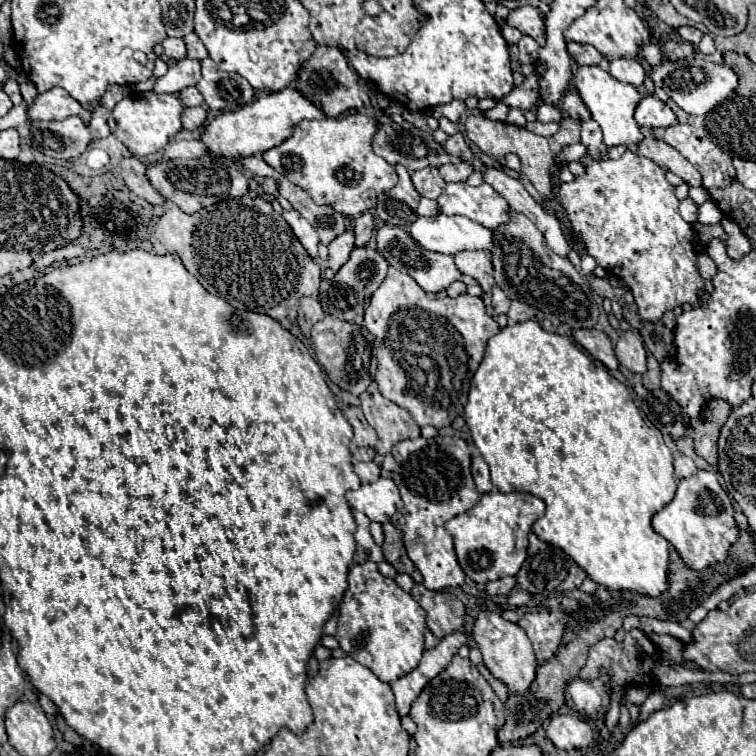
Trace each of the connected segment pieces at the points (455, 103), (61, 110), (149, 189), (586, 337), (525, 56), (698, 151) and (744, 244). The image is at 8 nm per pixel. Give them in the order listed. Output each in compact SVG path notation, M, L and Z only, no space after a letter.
M451 100L449 104L435 106L435 108L431 110L431 116L435 116L435 118L445 116L445 118L449 118L451 122L459 122L461 114L465 114L465 112L467 112L467 106L465 106L463 100Z
M51 88L49 92L43 92L37 96L29 110L31 120L65 120L69 116L79 116L87 124L91 120L91 110L83 108L75 98L69 96L63 88Z
M125 158L121 162L121 176L123 176L127 188L131 192L135 192L139 198L147 200L149 204L159 204L161 206L165 202L165 198L151 186L145 172L147 172L145 164L137 158Z
M581 328L581 330L573 330L573 338L577 344L581 344L593 358L601 360L609 370L617 370L619 368L619 362L617 362L617 356L613 352L613 346L611 346L611 340L605 332L599 332L595 328L587 330L587 328Z
M523 36L517 44L519 48L519 60L521 62L529 62L529 64L535 64L537 60L537 50L539 50L539 44L531 38L531 36Z
M673 124L665 128L663 140L679 150L701 174L703 188L725 188L735 180L731 156L711 142L705 128L691 124Z
M723 220L721 226L725 228L725 232L729 234L727 236L727 254L733 258L733 260L741 260L745 254L751 252L751 246L749 246L749 240L747 236L743 234L743 230L739 230L739 226L735 226L735 222L731 220Z

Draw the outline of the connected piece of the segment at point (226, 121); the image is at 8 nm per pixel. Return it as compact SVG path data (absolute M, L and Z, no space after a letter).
M285 88L281 92L261 96L251 104L241 106L235 112L221 112L205 126L199 142L205 144L207 150L215 156L247 158L247 156L263 154L273 146L279 146L283 140L291 136L293 128L301 120L319 120L319 118L323 118L323 112L315 104L307 102L307 98L303 98L297 90Z

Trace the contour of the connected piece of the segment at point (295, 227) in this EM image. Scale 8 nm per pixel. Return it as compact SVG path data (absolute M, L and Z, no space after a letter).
M289 210L283 212L283 218L287 220L287 224L291 226L291 230L295 232L295 236L299 238L299 242L303 244L303 248L307 250L307 254L311 258L317 258L317 244L319 244L319 236L315 232L315 228L297 212L297 210Z

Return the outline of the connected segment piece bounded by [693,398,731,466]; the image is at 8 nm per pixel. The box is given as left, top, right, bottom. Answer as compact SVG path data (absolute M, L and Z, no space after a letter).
M711 398L705 402L699 424L695 426L695 452L705 458L709 464L717 464L717 438L719 430L723 428L727 416L731 414L731 404L727 400Z

